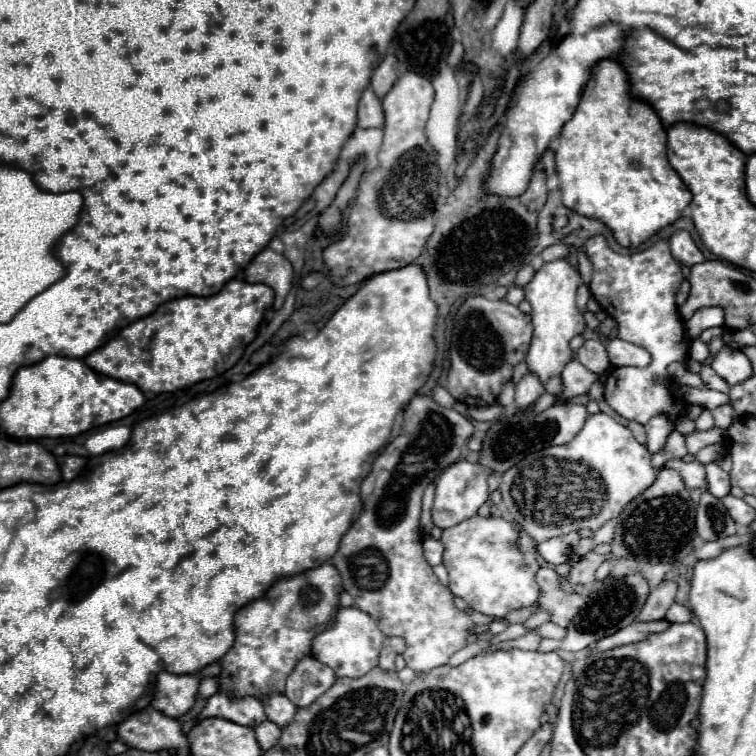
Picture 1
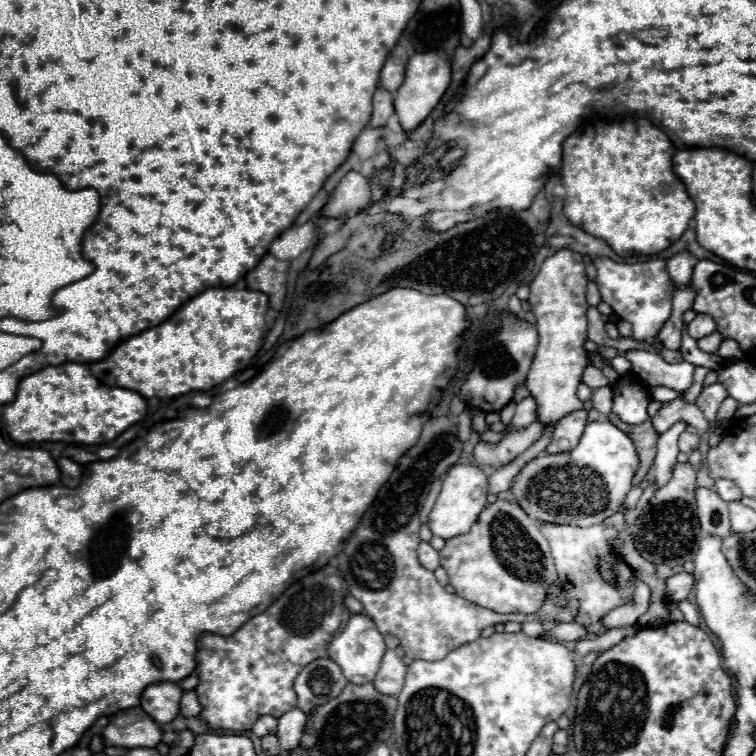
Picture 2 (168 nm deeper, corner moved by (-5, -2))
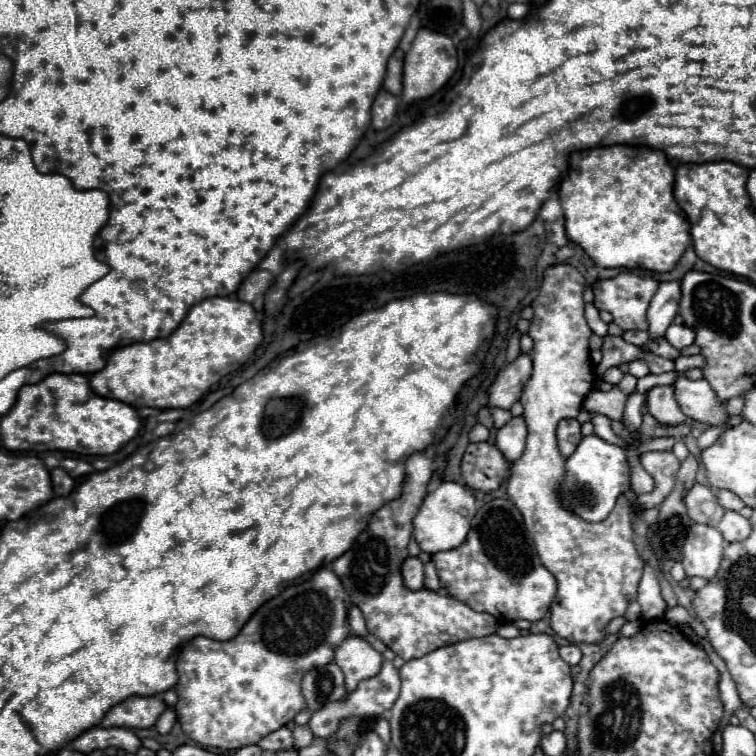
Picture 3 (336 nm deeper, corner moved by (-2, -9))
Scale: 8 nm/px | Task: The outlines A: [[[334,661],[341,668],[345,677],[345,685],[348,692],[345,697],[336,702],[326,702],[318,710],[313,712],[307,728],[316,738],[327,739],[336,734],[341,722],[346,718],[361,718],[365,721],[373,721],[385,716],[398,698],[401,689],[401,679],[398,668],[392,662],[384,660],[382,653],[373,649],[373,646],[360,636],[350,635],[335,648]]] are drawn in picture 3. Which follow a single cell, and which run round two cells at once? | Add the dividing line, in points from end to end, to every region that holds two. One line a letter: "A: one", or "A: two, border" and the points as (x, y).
A: two, border (384, 660), (378, 672), (371, 677), (366, 677), (359, 681), (353, 689), (348, 691)

